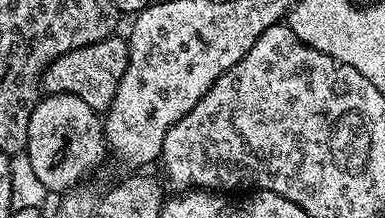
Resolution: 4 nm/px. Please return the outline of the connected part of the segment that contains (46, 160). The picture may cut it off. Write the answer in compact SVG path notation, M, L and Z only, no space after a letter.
M49 94L43 96L41 100L39 100L38 106L34 108L32 111L32 119L28 119L28 143L26 144L26 148L24 153L30 157L32 163L32 169L36 173L40 182L44 185L44 187L51 193L58 193L57 195L65 194L67 191L73 190L75 188L74 185L77 181L82 181L86 176L89 175L90 172L93 171L94 168L97 167L98 164L102 161L102 156L107 156L108 150L106 147L106 138L104 136L104 125L100 120L99 114L94 112L92 107L88 107L87 103L84 103L83 99L77 98L76 95L72 94Z

